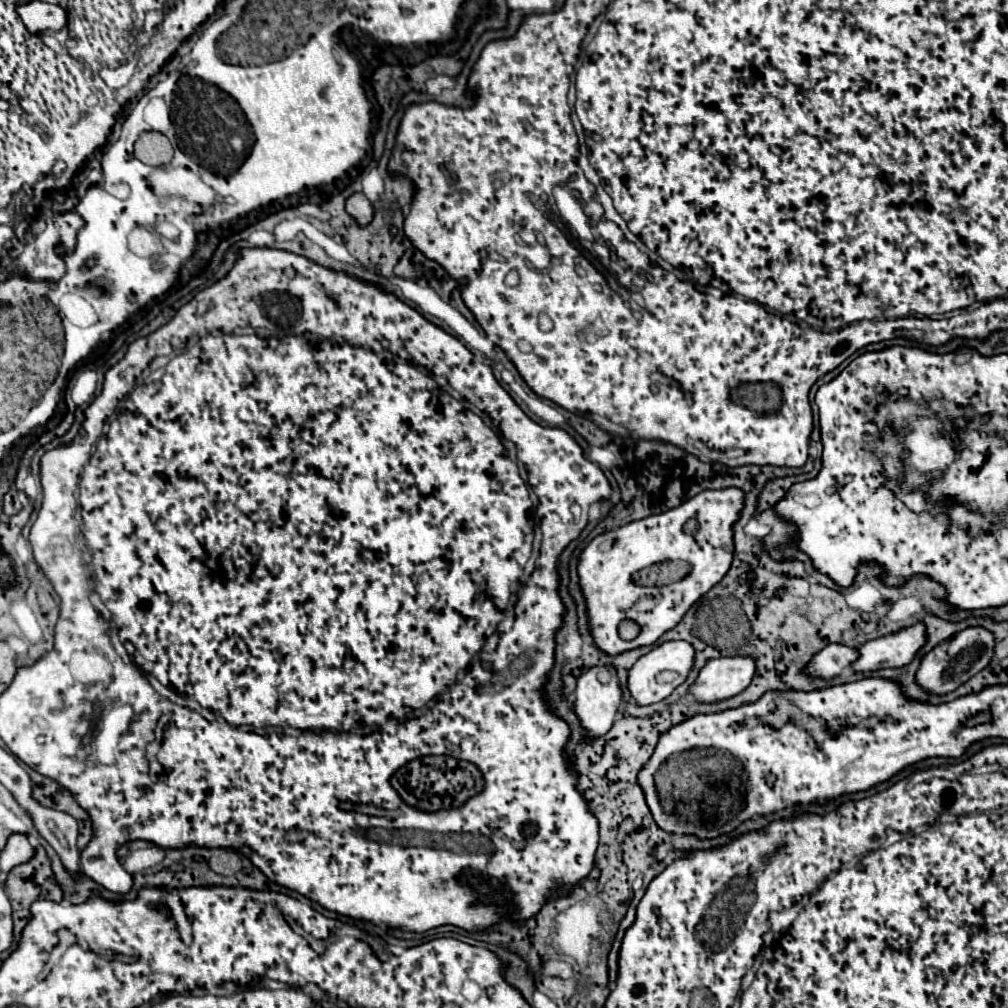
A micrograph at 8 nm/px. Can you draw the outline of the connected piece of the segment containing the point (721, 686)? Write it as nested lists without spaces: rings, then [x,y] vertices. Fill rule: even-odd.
[[[730,656],[710,660],[688,688],[688,694],[698,702],[720,702],[740,694],[754,676],[754,660],[748,656]]]

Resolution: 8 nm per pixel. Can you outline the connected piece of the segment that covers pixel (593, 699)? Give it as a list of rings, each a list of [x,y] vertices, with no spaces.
[[[612,666],[590,668],[578,678],[572,708],[580,720],[580,726],[586,730],[586,740],[596,740],[598,736],[604,736],[612,728],[618,706],[620,706],[620,684],[618,684],[616,670]]]

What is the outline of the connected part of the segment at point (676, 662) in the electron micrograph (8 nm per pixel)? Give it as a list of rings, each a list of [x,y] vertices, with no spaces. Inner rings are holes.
[[[684,640],[664,642],[656,648],[652,648],[642,658],[638,658],[638,662],[630,668],[630,672],[628,672],[628,690],[630,690],[630,694],[632,694],[632,698],[636,700],[638,706],[656,704],[656,702],[664,700],[666,696],[670,696],[672,690],[686,680],[692,666],[694,666],[694,648],[688,642],[684,642]],[[662,674],[668,674],[668,676],[662,678]]]

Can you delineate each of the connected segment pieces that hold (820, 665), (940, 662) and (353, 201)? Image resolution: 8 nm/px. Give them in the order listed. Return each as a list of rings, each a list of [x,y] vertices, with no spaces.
[[[828,644],[810,660],[810,664],[806,664],[802,672],[806,672],[806,676],[818,676],[822,680],[830,680],[838,676],[846,666],[850,666],[856,658],[858,658],[856,648],[848,648],[842,644]]]
[[[966,628],[962,632],[958,632],[954,638],[946,640],[944,646],[940,648],[940,644],[930,650],[916,672],[916,682],[930,694],[942,696],[948,694],[952,690],[956,690],[958,686],[962,686],[966,680],[970,680],[974,674],[978,674],[982,668],[986,668],[990,664],[992,652],[994,650],[994,636],[984,630],[984,628]]]
[[[364,194],[350,196],[346,202],[346,210],[348,210],[348,214],[352,214],[358,220],[358,224],[372,222],[372,216],[374,216],[372,214],[372,202]]]

